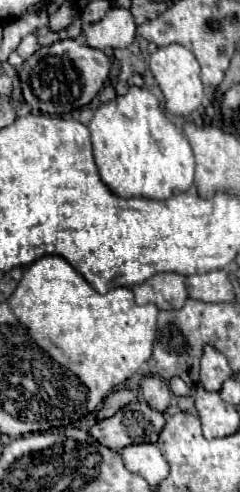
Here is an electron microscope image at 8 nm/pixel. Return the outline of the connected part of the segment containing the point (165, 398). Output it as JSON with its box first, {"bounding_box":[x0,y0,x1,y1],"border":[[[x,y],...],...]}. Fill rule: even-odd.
{"bounding_box":[139,375,171,413],"border":[[[145,375],[145,377],[141,377],[139,387],[141,387],[143,399],[149,403],[151,409],[163,413],[169,407],[171,391],[169,391],[169,385],[163,379],[153,377],[153,375]]]}

